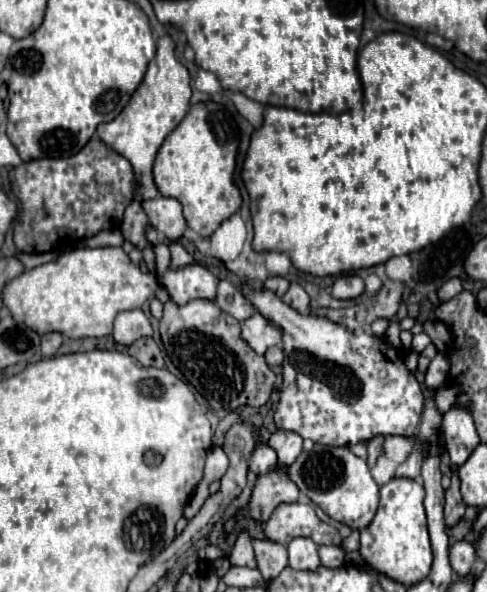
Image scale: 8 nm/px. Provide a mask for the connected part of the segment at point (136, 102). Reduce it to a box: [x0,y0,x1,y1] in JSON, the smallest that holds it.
[98,34,192,202]

